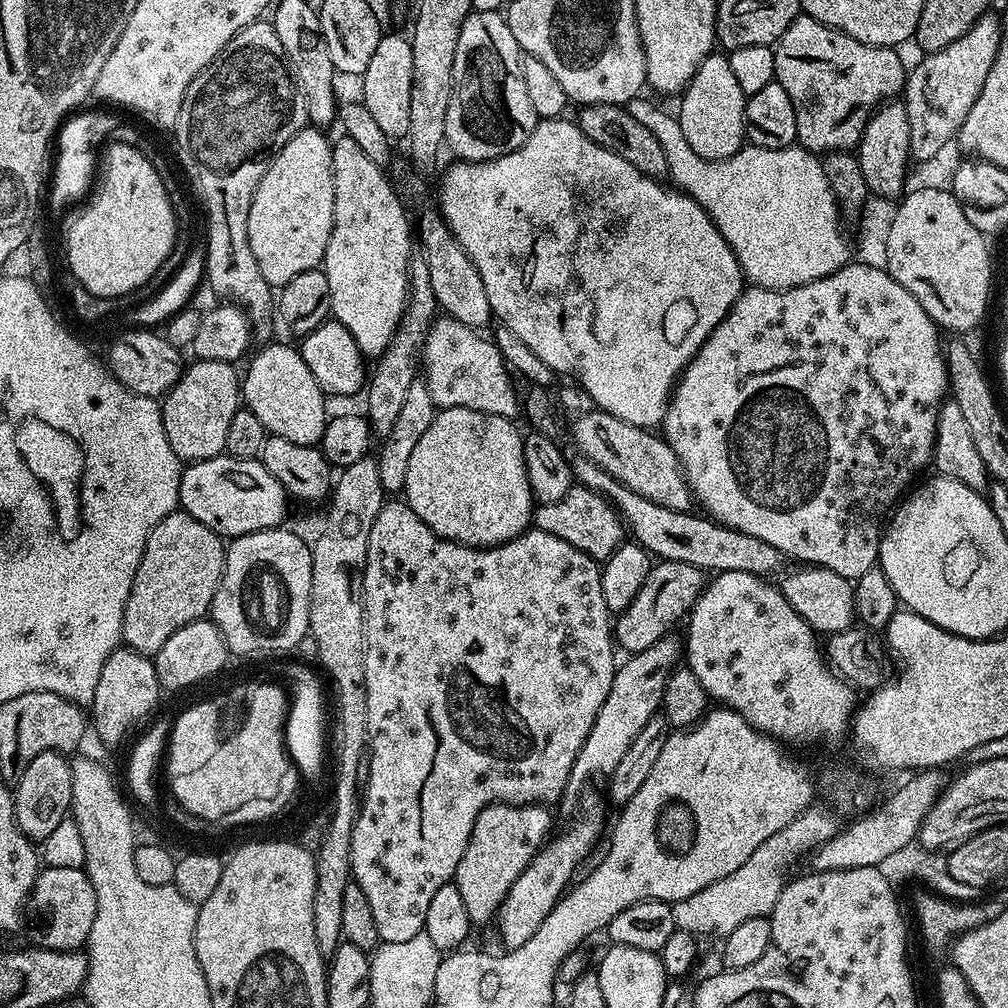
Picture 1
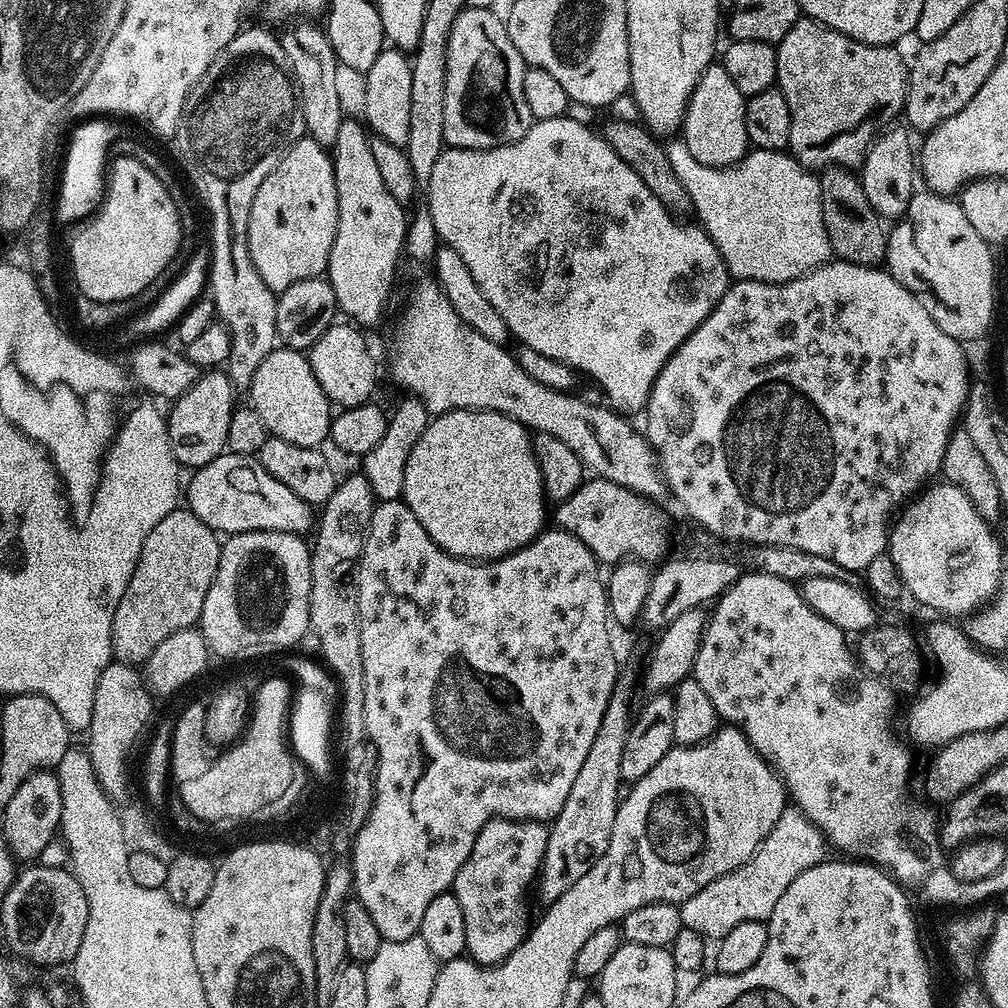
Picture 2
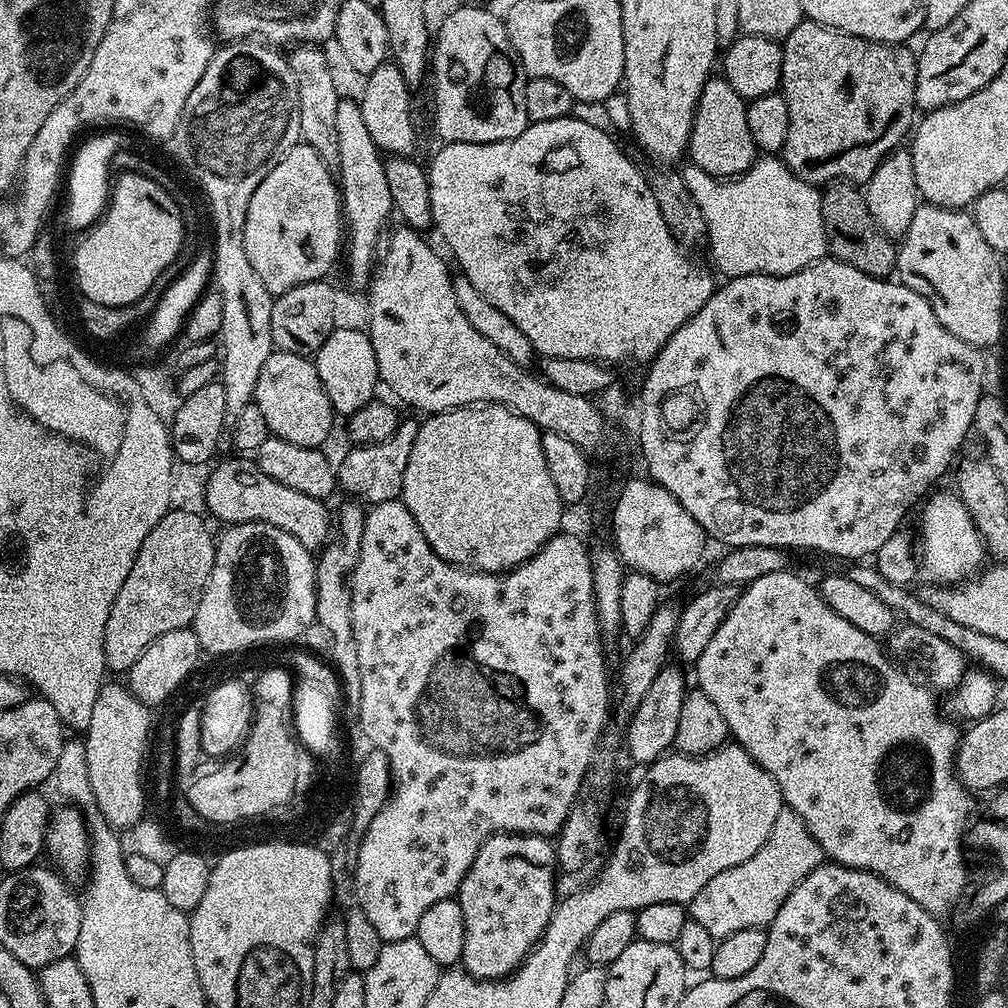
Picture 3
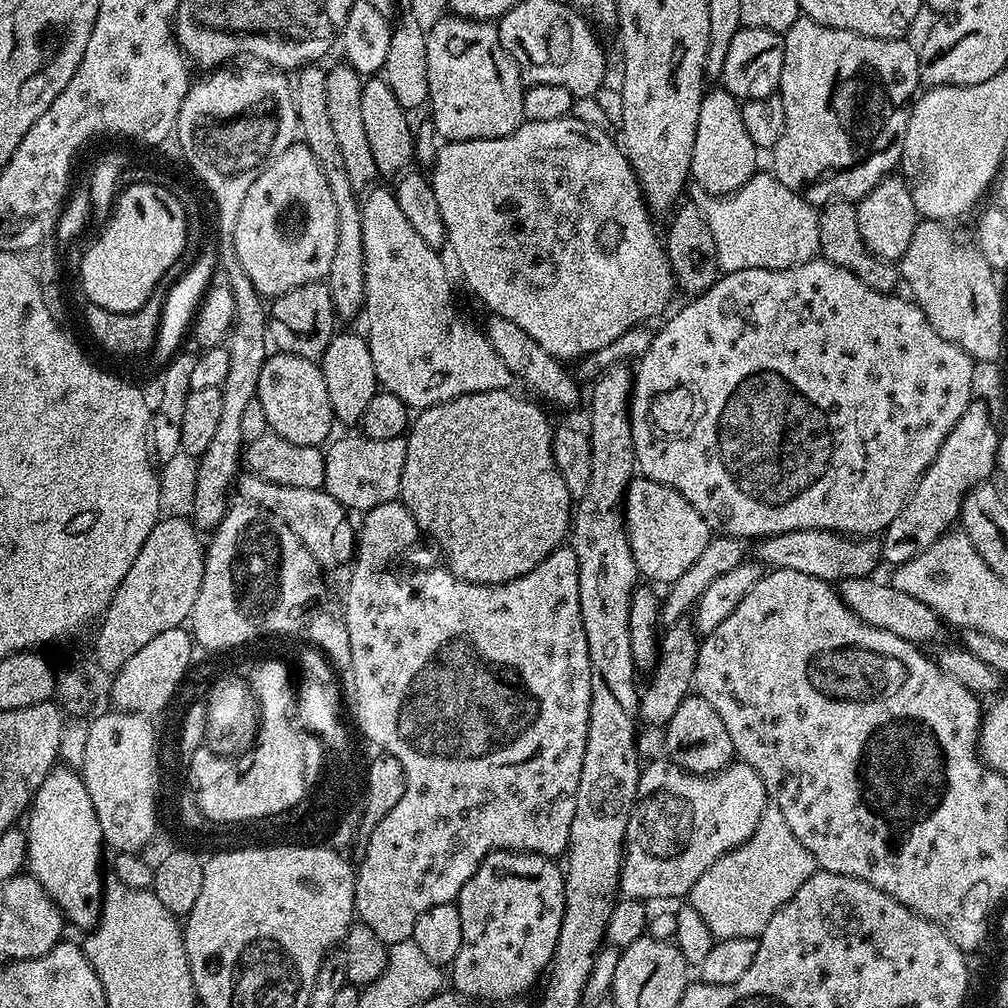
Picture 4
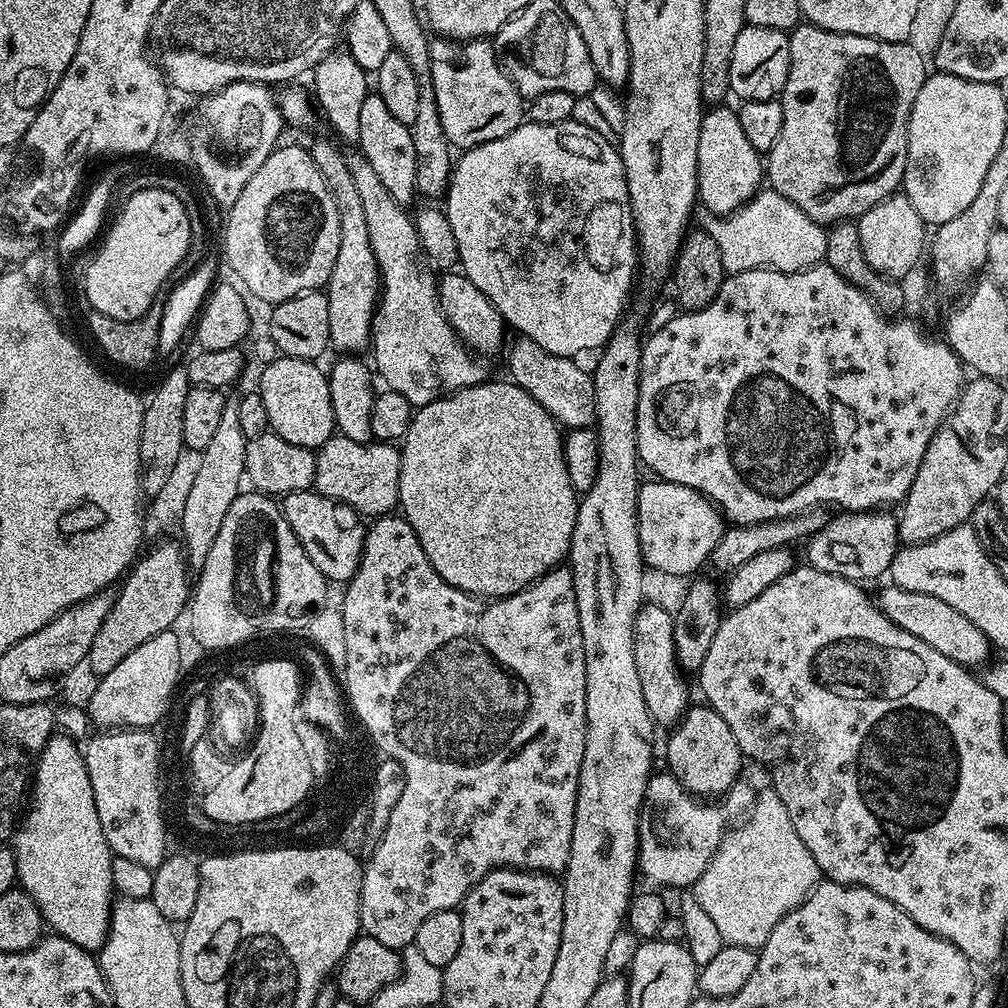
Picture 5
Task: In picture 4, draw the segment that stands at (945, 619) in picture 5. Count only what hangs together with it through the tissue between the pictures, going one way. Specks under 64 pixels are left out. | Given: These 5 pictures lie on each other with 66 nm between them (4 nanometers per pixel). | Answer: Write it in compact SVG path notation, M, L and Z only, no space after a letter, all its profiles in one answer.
M859 576L839 581L838 591L844 604L855 616L872 626L890 630L890 634L898 634L898 638L911 640L917 646L928 646L928 643L938 639L940 631L946 628L945 621L941 619L939 613L926 602L910 598L910 594L892 587L891 583L879 584L876 578Z

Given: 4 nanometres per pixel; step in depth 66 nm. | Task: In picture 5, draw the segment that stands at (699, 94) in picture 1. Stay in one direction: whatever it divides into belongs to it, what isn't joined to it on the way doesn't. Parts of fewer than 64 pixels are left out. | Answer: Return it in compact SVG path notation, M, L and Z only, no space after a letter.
M712 106L701 118L701 136L698 138L697 190L698 200L714 216L728 216L761 191L766 168L761 153L750 146L742 131L740 113L735 107Z

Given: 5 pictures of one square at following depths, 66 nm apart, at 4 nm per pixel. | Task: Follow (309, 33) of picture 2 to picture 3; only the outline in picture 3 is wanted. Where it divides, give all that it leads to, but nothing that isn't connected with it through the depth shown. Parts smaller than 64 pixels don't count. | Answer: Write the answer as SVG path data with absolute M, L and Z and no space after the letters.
M296 46L287 53L287 58L290 70L294 70L294 82L298 82L300 139L311 146L314 154L318 154L318 158L322 158L329 172L339 173L337 115L338 102L342 97L335 89L333 79L330 78L323 47Z

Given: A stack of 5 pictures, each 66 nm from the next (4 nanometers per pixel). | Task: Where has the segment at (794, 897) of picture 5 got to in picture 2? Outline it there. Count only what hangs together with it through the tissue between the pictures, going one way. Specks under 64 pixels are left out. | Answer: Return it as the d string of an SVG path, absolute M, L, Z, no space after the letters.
M786 806L774 822L774 830L766 834L766 838L758 846L758 850L745 864L738 866L730 874L702 886L698 894L679 905L680 917L684 927L694 930L708 942L719 942L734 926L747 920L767 921L774 910L778 898L782 898L786 886L802 874L802 870L810 870L810 866L819 864L825 859L826 841L823 834L814 826L806 814L795 806Z

